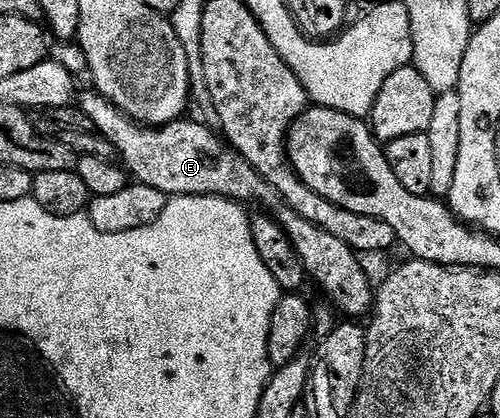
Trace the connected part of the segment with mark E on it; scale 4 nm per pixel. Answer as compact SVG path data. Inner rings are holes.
M88 91L82 97L83 94L78 98L77 105L93 119L95 132L113 143L118 160L138 184L157 187L157 191L166 193L168 198L201 195L227 197L240 203L256 201L259 204L256 206L272 214L285 235L293 239L293 247L297 247L297 255L301 255L308 278L323 288L324 295L340 314L348 313L351 316L348 318L363 319L372 312L376 290L373 285L371 289L371 281L359 262L362 261L360 254L341 243L337 235L329 235L329 231L317 227L317 223L309 223L309 219L303 219L297 211L293 211L293 207L286 205L281 195L277 195L262 175L212 126L204 125L199 119L180 119L158 127L140 125L105 99L105 95Z

